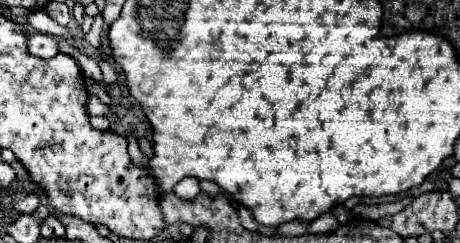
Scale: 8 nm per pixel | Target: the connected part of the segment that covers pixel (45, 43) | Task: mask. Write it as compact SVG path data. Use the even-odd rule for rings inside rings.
M30 34L28 38L28 50L34 54L34 56L40 56L40 58L54 58L60 48L58 48L58 42L54 36L48 36L48 34Z

